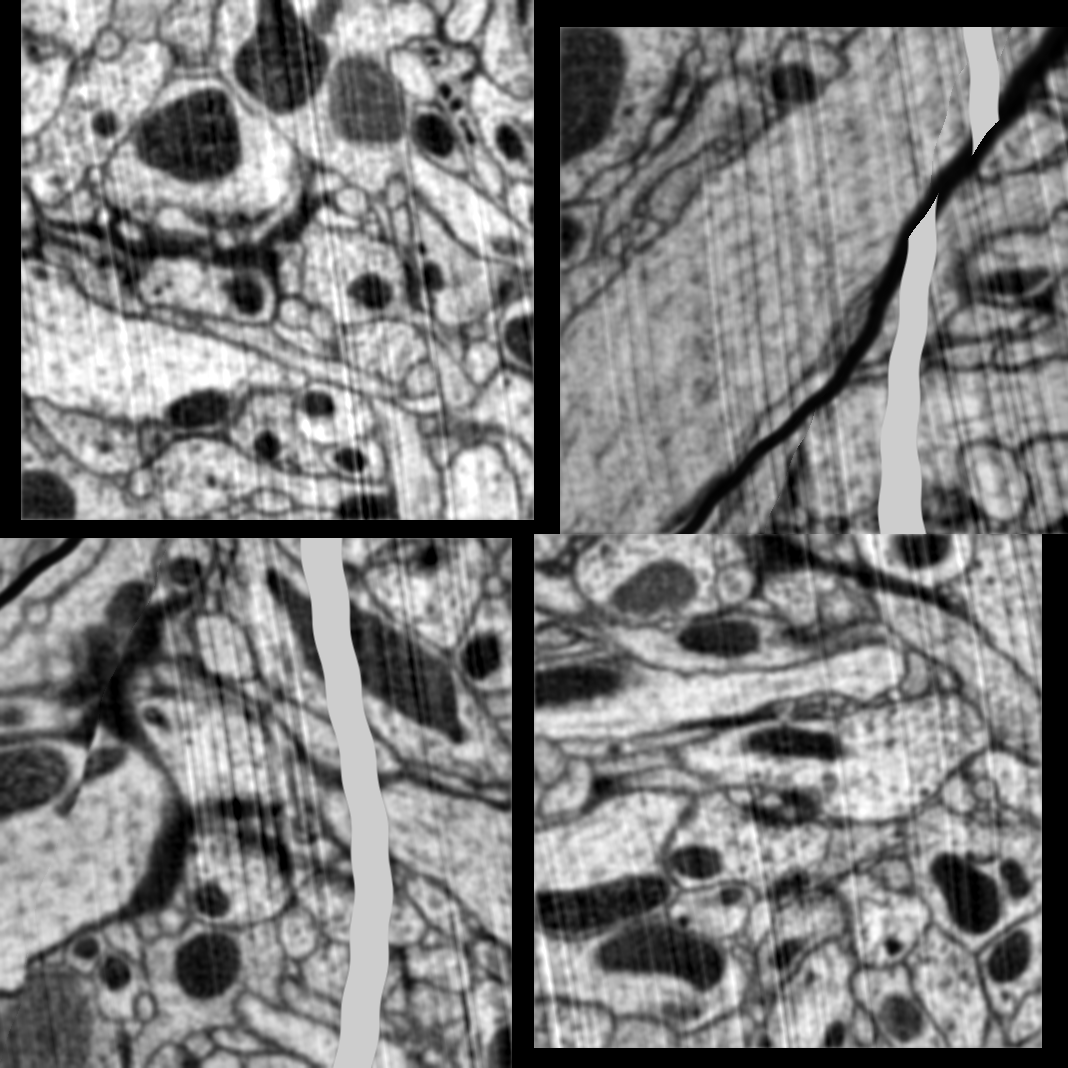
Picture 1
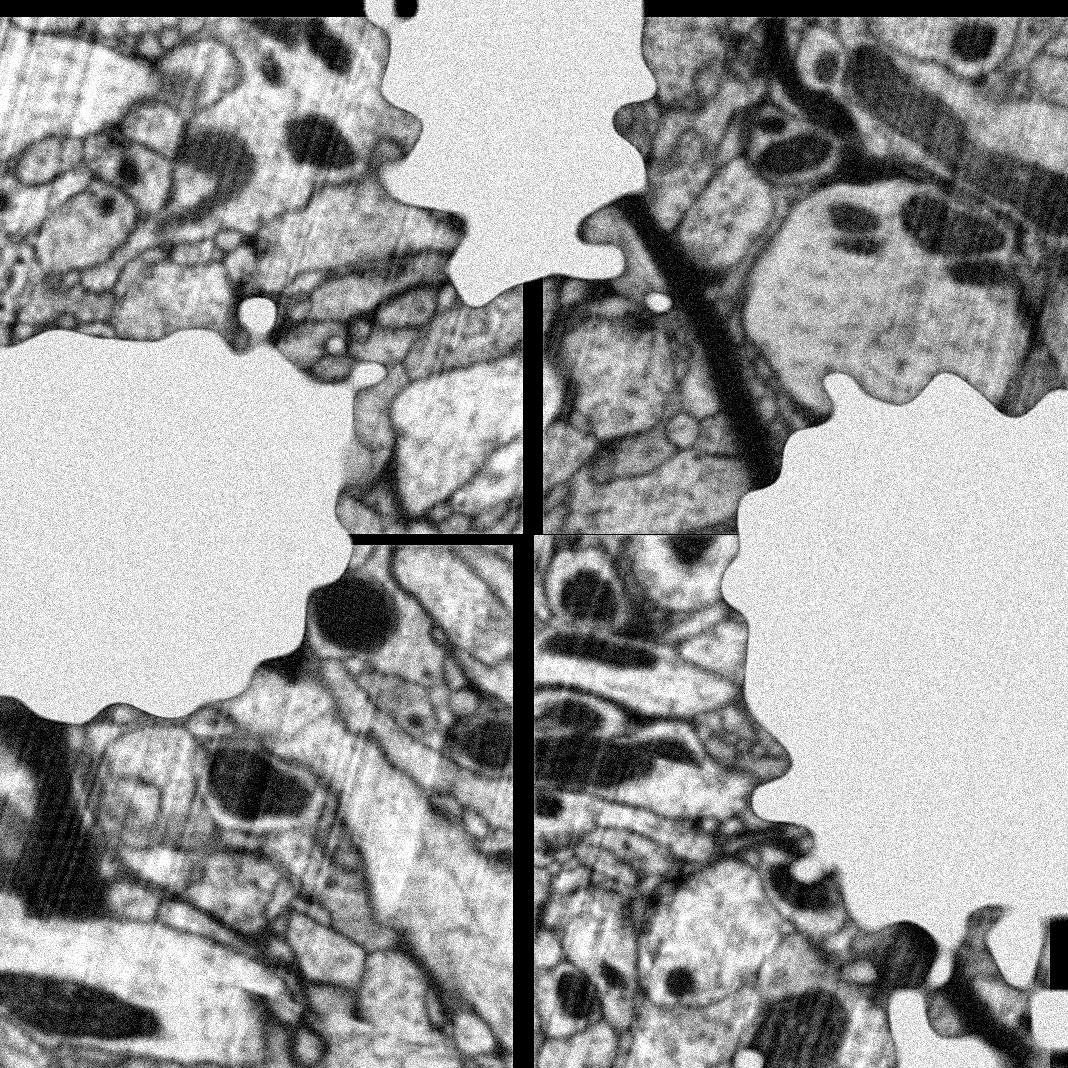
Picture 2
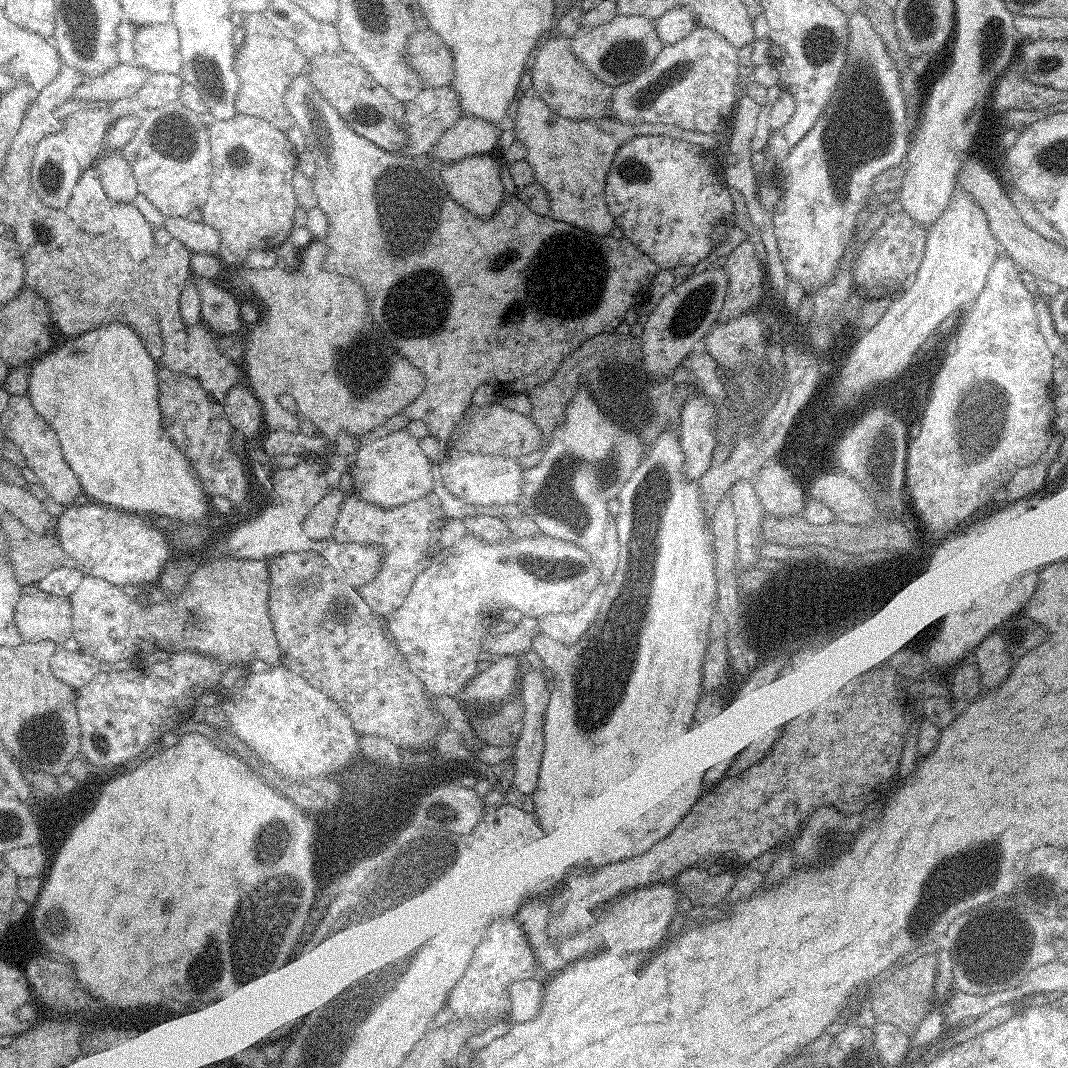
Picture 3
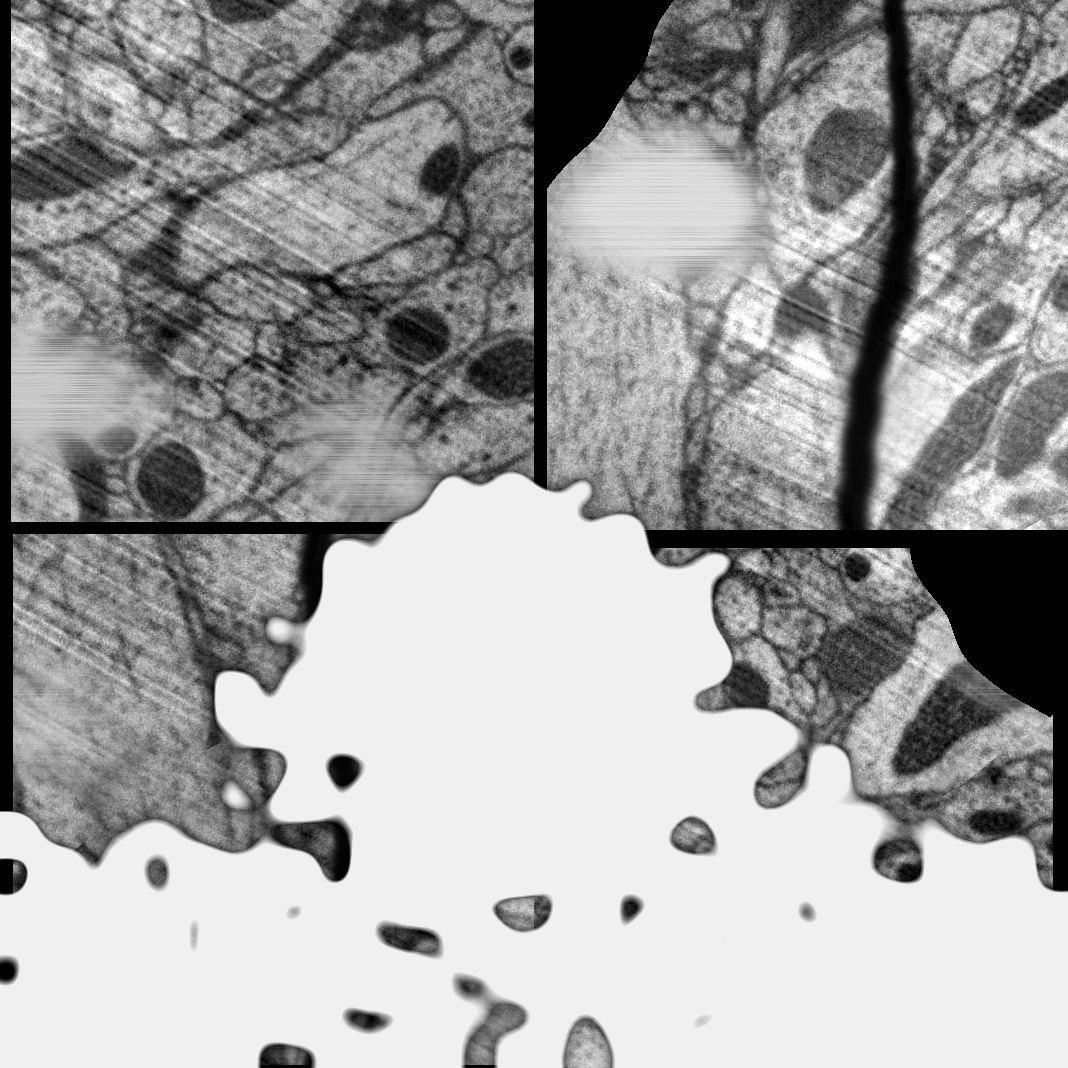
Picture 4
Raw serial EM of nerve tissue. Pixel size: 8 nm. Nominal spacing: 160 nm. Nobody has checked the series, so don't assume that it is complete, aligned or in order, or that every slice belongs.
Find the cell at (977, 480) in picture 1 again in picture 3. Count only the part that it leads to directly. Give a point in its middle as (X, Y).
(569, 627)

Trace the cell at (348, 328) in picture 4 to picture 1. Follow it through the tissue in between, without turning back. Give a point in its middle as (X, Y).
(449, 968)

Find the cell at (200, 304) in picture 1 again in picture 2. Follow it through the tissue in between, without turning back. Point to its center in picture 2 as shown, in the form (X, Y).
(389, 346)

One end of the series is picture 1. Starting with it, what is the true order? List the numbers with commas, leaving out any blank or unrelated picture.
1, 4, 3, 2

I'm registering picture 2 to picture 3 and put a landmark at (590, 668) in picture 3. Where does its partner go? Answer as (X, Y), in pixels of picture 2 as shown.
(56, 1022)

